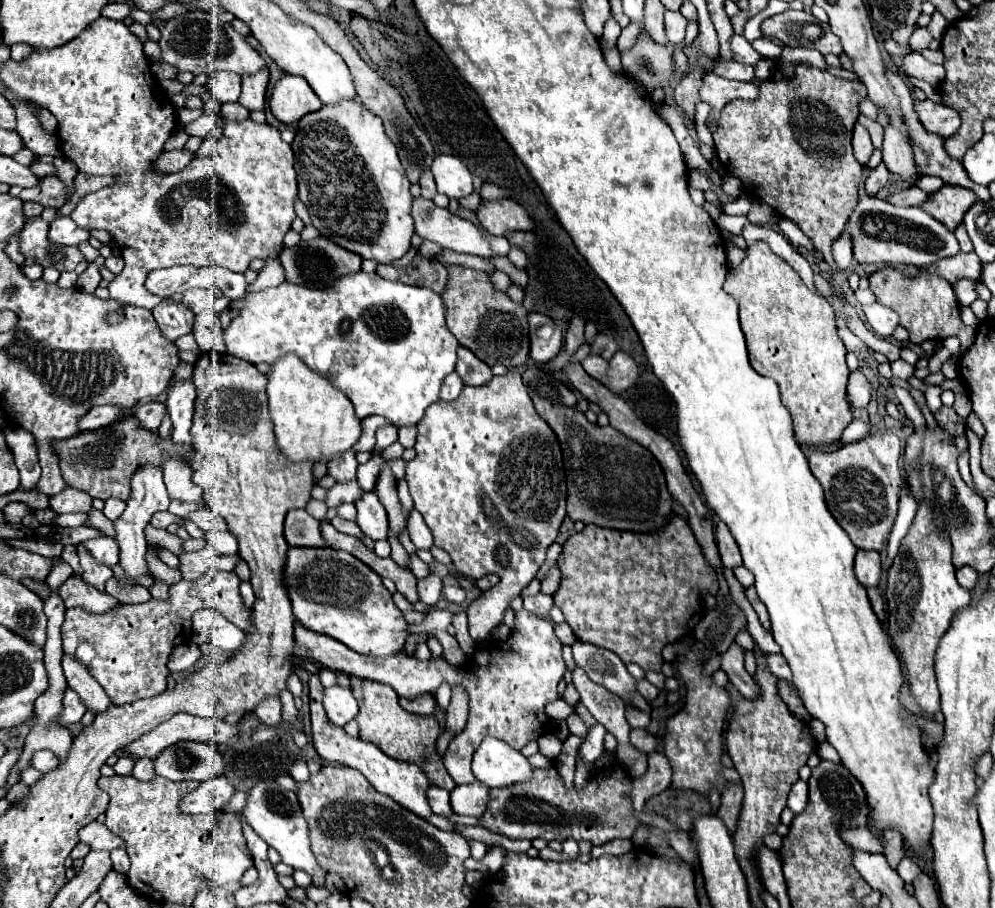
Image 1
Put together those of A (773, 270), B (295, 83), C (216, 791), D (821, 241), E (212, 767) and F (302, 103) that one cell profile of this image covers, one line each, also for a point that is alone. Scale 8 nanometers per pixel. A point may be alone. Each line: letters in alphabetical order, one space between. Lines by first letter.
A
B F
C
D
E

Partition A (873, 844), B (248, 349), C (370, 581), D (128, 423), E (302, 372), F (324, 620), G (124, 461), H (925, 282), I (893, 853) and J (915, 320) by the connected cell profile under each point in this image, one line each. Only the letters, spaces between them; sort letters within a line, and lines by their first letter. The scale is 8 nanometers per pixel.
A
B
C F
D G
E
H J
I

